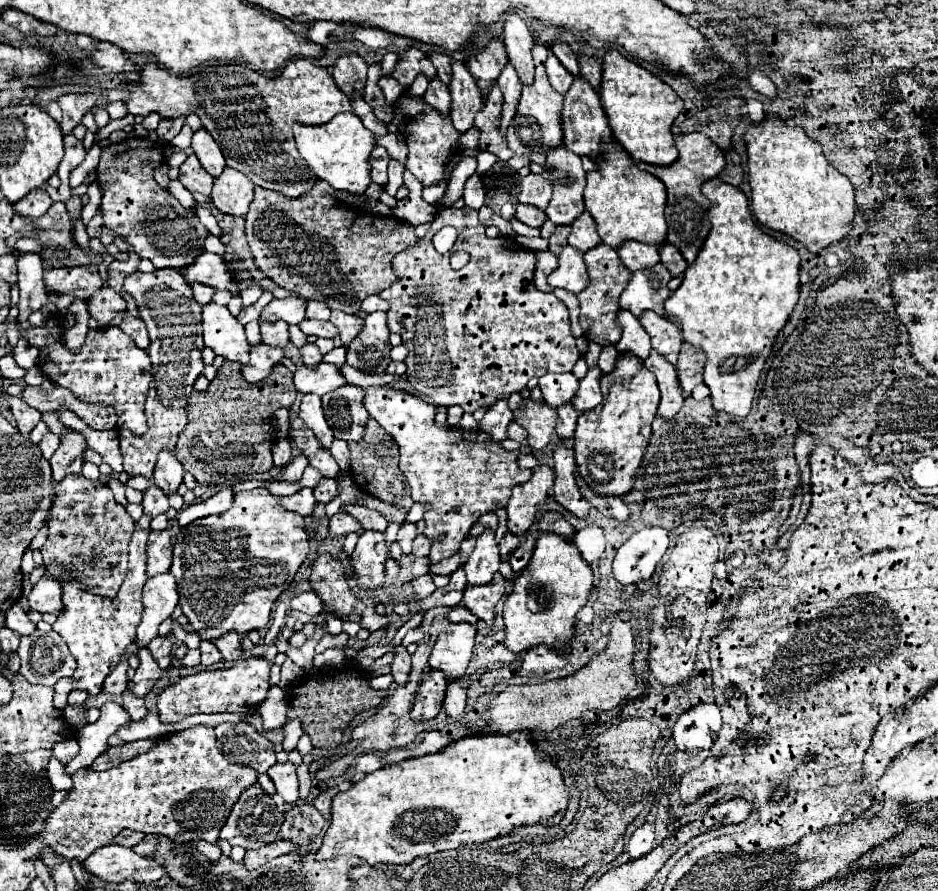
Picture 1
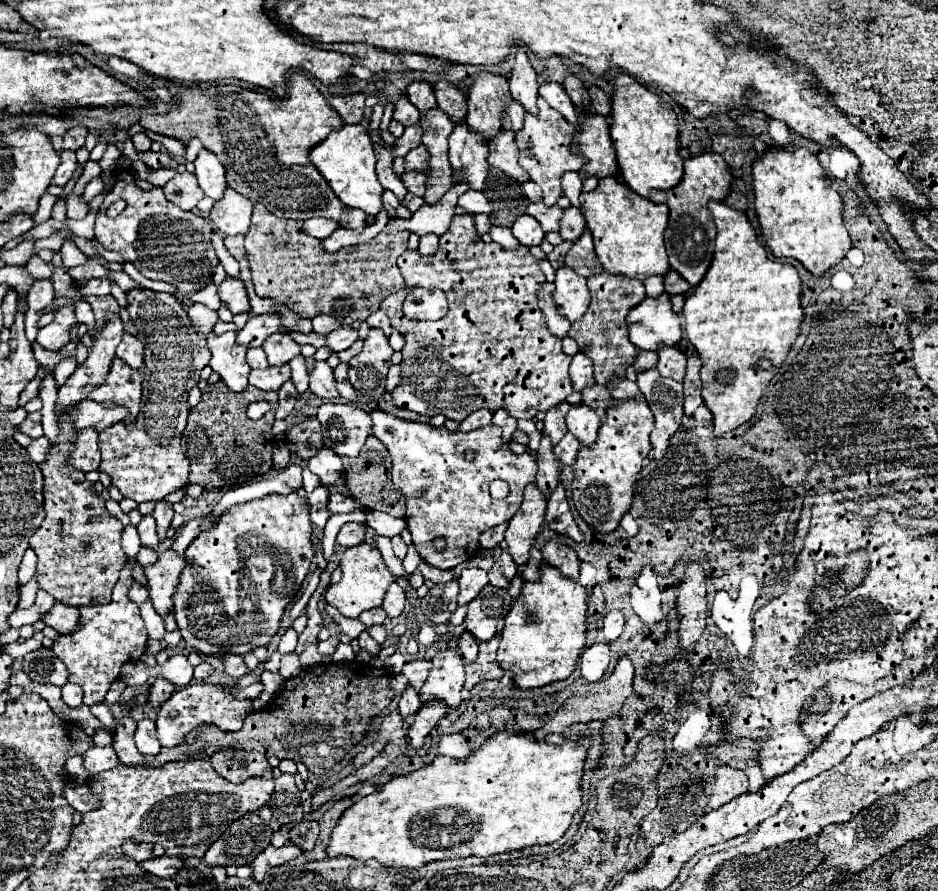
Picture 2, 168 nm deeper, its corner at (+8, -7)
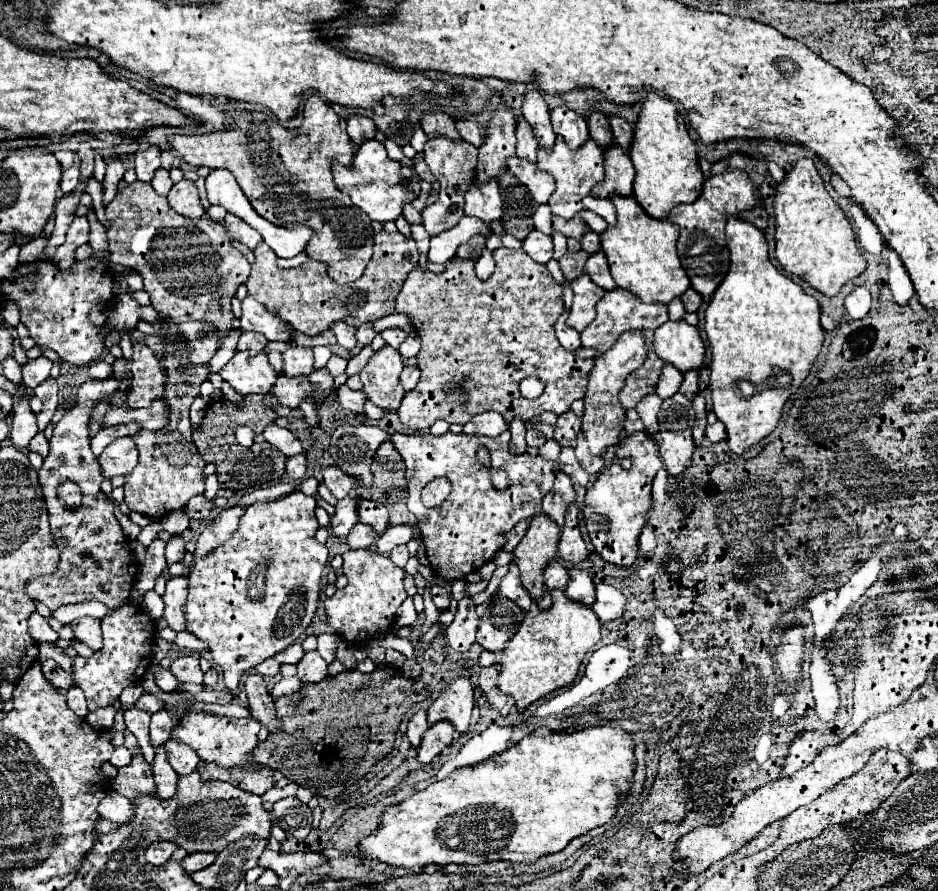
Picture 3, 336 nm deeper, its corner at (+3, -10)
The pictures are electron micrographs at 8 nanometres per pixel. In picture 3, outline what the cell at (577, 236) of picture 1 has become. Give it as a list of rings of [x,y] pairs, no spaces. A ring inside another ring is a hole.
[[[597,251],[597,253],[589,255],[589,259],[587,259],[587,263],[585,263],[583,271],[585,271],[585,273],[589,273],[589,277],[591,277],[591,281],[593,281],[593,283],[597,283],[599,287],[603,287],[603,289],[607,289],[607,291],[617,287],[617,285],[613,283],[611,273],[609,273],[607,259],[605,259],[605,255],[603,255],[601,251]]]

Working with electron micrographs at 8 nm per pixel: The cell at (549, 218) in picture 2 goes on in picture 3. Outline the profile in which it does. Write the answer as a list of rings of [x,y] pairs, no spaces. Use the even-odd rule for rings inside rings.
[[[575,215],[573,219],[561,219],[561,217],[553,217],[553,231],[563,233],[565,237],[573,237],[573,239],[581,239],[583,237],[583,225],[585,221]]]

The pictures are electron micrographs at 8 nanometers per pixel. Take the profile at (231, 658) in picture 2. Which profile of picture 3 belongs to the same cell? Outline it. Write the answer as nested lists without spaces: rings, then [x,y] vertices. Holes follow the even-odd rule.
[[[249,673],[245,677],[243,689],[247,693],[247,701],[249,701],[249,709],[251,709],[253,717],[257,717],[263,725],[267,725],[269,731],[281,729],[281,723],[277,721],[273,697],[269,695],[263,677],[261,675],[255,675],[255,673]]]

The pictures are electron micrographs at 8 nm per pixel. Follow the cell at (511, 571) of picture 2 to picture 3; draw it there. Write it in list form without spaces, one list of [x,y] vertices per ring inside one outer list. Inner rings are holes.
[[[509,563],[509,573],[503,577],[501,587],[499,587],[499,595],[509,597],[511,601],[515,601],[523,611],[529,611],[533,599],[529,599],[529,593],[525,591],[525,587],[521,587],[521,579],[517,575],[517,565]]]

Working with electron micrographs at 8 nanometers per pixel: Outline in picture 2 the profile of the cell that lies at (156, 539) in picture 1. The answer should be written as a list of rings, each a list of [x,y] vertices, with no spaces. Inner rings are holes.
[[[166,550],[166,552],[162,552],[156,564],[152,564],[152,566],[144,566],[144,572],[146,572],[146,578],[148,578],[150,600],[152,600],[156,612],[158,612],[160,616],[166,616],[166,614],[172,614],[172,612],[174,612],[174,600],[172,600],[172,596],[176,594],[178,576],[180,576],[180,572],[184,570],[184,566],[186,566],[186,558],[184,558],[184,556],[178,556],[174,550]]]

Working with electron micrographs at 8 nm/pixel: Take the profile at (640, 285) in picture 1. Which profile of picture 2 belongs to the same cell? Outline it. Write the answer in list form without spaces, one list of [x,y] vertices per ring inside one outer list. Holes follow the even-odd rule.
[[[670,294],[646,298],[628,314],[630,340],[642,350],[660,350],[662,346],[680,346],[682,326],[672,312]]]

